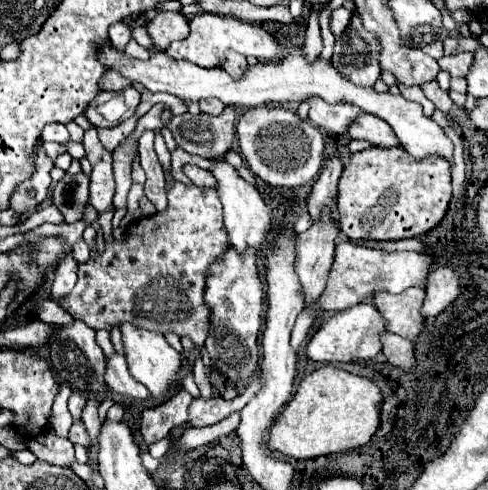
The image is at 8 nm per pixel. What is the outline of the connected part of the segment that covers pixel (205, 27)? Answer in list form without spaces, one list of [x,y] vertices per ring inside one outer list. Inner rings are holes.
[[[201,13],[189,21],[189,29],[191,29],[191,33],[187,39],[175,41],[167,47],[165,53],[171,59],[191,61],[199,67],[219,67],[219,63],[223,61],[227,51],[237,51],[237,53],[243,53],[245,57],[253,55],[259,61],[271,61],[271,59],[279,57],[279,53],[281,53],[281,45],[265,29],[251,25],[251,23],[243,23],[233,17],[219,17],[213,13]]]

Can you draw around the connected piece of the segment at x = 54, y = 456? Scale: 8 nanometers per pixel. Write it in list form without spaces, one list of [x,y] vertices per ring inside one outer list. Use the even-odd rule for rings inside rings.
[[[43,433],[27,443],[27,449],[39,461],[47,461],[51,465],[71,465],[75,461],[73,443],[67,437],[57,437],[55,433]]]

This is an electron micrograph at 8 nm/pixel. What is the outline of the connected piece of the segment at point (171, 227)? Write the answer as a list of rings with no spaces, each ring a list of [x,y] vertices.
[[[175,181],[169,191],[167,209],[133,221],[121,239],[113,237],[111,241],[105,241],[105,251],[101,255],[93,255],[89,261],[79,265],[79,279],[71,295],[57,299],[57,305],[93,329],[111,329],[119,323],[135,323],[137,327],[145,327],[149,331],[173,331],[179,337],[189,335],[195,347],[201,349],[207,337],[209,319],[209,309],[201,301],[201,291],[205,289],[205,271],[215,257],[225,253],[227,245],[229,235],[223,225],[223,209],[215,189]]]

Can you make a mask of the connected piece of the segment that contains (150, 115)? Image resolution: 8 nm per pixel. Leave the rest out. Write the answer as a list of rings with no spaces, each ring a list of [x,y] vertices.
[[[162,103],[154,105],[141,119],[139,119],[135,131],[133,131],[128,138],[139,140],[139,137],[141,137],[143,133],[143,129],[147,129],[147,127],[152,131],[165,127],[165,123],[161,120],[163,107],[164,105]]]

